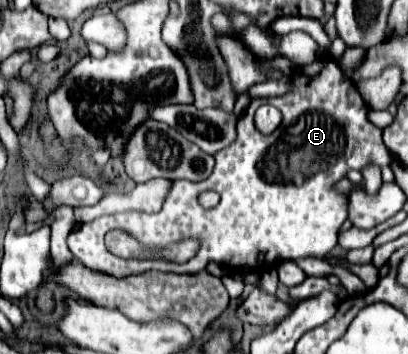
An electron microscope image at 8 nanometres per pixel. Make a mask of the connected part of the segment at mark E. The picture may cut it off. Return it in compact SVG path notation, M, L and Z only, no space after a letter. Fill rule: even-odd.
M317 60L311 66L303 66L299 72L293 74L293 92L281 96L281 98L255 98L245 114L239 116L237 122L237 138L231 146L225 150L219 150L215 154L215 170L207 180L201 182L189 182L189 180L177 180L173 182L173 188L161 208L159 214L145 214L145 212L123 212L113 216L101 216L93 222L87 222L79 226L75 232L67 236L67 244L73 252L73 256L83 262L89 268L109 272L117 278L145 272L145 270L169 270L169 272L197 272L207 266L209 260L215 260L217 264L225 268L237 268L243 264L259 262L261 266L271 266L275 260L295 260L303 256L315 256L323 258L331 252L331 248L337 244L337 234L341 224L347 220L347 196L329 190L337 180L347 176L349 170L361 170L367 164L379 164L387 166L391 164L391 156L387 154L387 148L381 140L381 130L373 126L367 118L367 106L357 92L355 84L349 82L349 78L343 76L339 70L339 64L335 60ZM261 104L271 104L283 112L283 124L273 134L265 136L261 134L253 124L253 114ZM211 190L221 196L219 204L213 208L203 208L199 204L199 194ZM109 228L161 228L161 242L173 244L181 242L185 238L199 240L199 250L195 258L191 258L185 264L175 262L147 262L147 260L125 260L119 256L113 256L105 248L105 234Z

